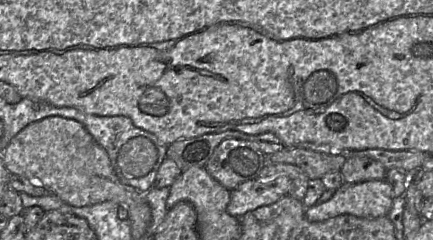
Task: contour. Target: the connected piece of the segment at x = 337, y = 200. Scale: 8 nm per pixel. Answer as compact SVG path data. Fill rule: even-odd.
M385 179L343 183L331 199L306 208L305 217L310 222L322 222L344 214L375 219L388 216L393 200L392 188Z

